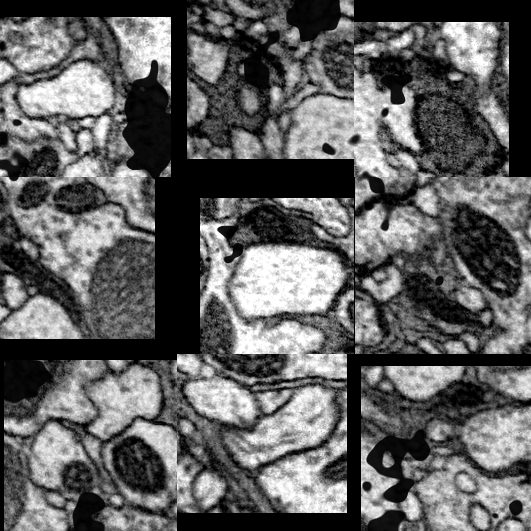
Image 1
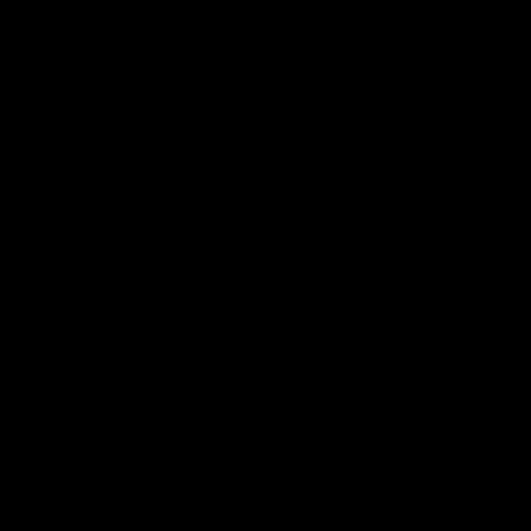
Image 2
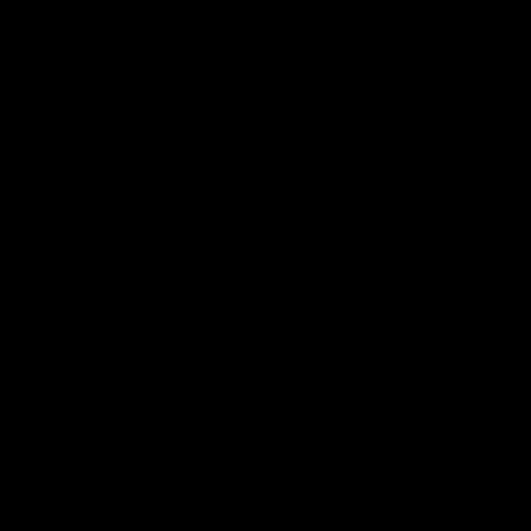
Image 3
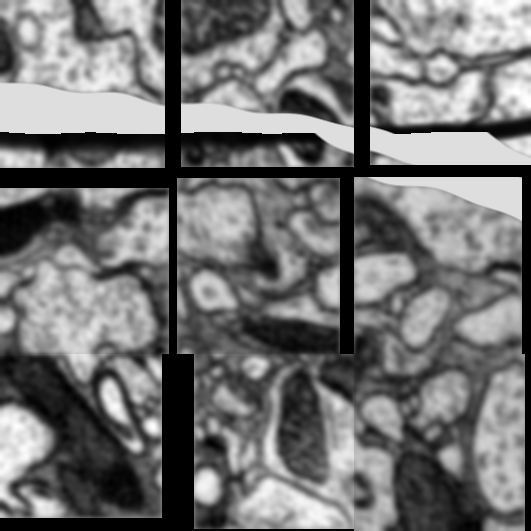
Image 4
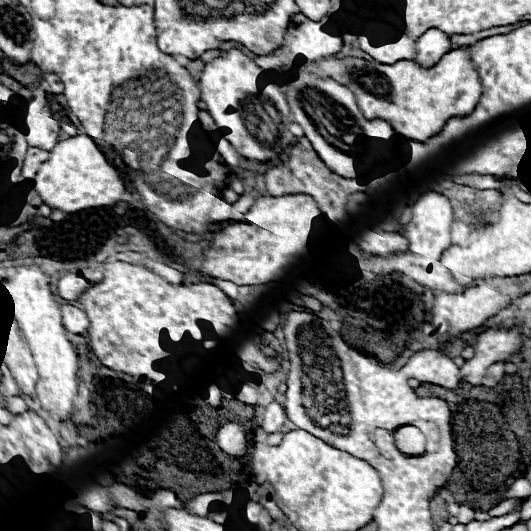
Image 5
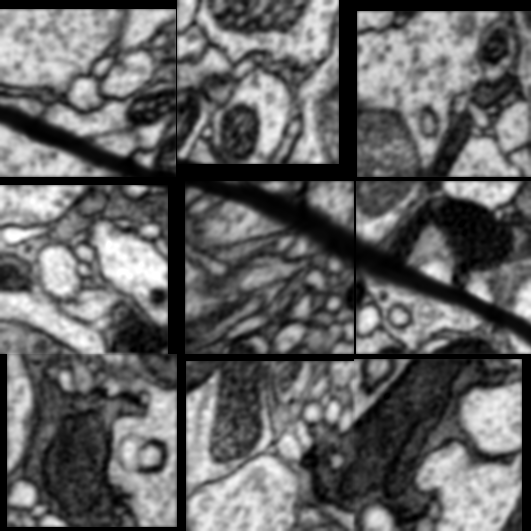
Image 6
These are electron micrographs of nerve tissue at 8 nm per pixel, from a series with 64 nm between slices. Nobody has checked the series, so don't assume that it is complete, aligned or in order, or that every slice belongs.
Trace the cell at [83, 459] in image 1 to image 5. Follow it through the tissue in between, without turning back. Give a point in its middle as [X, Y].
[251, 112]

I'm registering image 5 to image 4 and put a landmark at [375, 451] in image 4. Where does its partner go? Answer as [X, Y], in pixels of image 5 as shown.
[428, 399]

